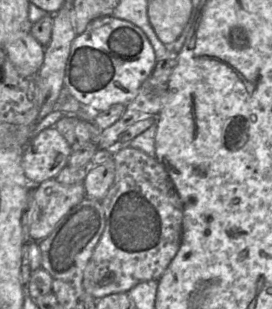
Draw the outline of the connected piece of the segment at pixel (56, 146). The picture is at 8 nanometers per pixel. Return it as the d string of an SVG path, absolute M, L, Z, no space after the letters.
M53 127L34 135L24 147L22 169L31 184L55 178L67 166L73 152L64 137Z

